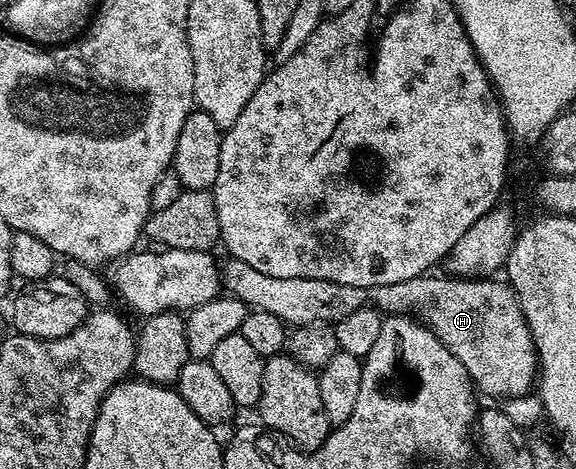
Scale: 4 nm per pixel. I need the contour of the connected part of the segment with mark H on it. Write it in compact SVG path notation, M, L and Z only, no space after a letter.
M231 258L225 261L225 264L224 261L222 264L222 286L227 295L236 297L247 304L249 309L274 314L284 321L285 325L326 324L335 326L339 320L346 318L346 314L354 314L354 310L369 304L381 313L393 316L413 315L427 324L433 334L450 350L450 354L454 354L454 358L458 358L458 362L466 366L468 377L483 395L485 392L488 396L500 396L499 398L504 400L519 400L527 397L531 393L528 391L531 388L533 391L537 383L536 344L532 341L532 335L520 309L516 291L503 279L500 281L492 280L496 278L449 278L447 275L444 277L425 274L410 278L406 282L394 282L390 286L359 288L318 278L270 278L270 274L262 274L262 270L254 270L254 266L248 265L247 262Z

